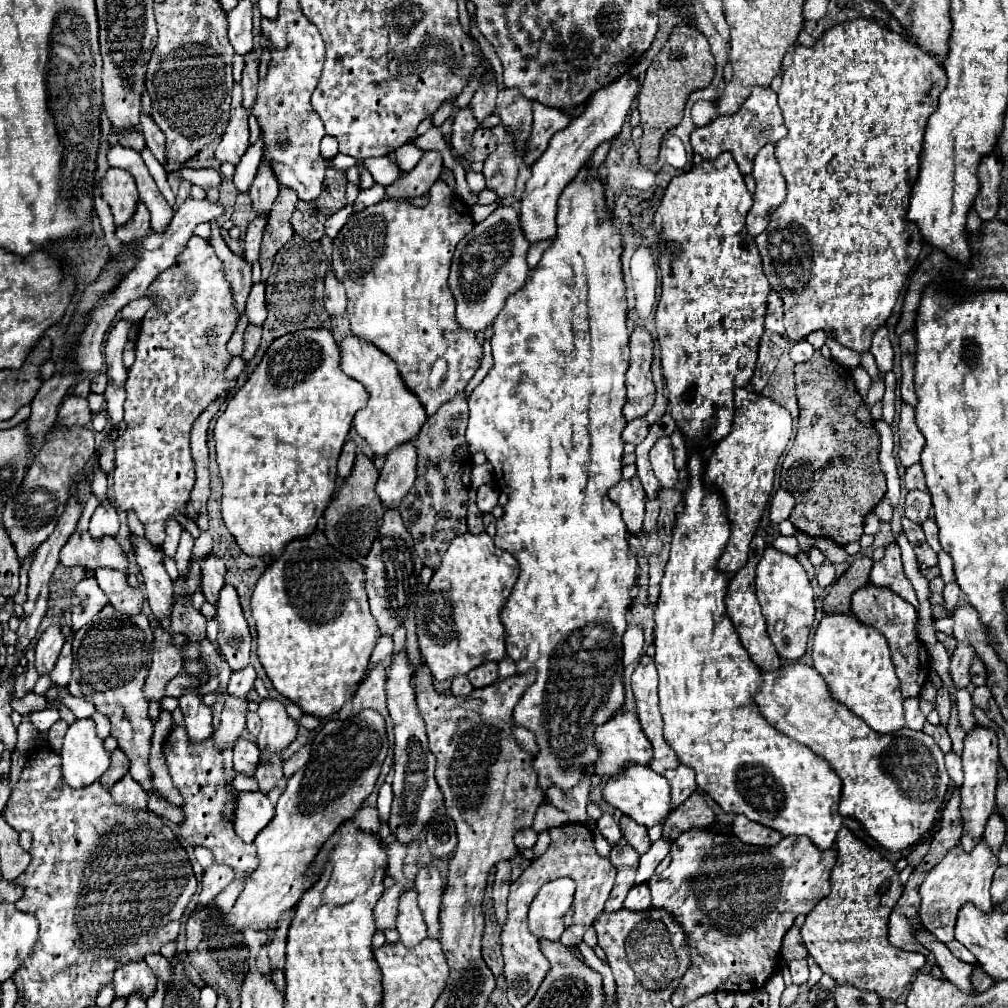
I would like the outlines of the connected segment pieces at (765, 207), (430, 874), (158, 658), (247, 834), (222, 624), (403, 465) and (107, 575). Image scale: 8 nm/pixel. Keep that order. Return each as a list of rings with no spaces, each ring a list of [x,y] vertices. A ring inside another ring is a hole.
[[[765,145],[757,157],[753,167],[753,177],[757,183],[757,191],[753,195],[755,203],[747,213],[747,233],[751,237],[761,235],[771,219],[771,213],[783,203],[785,199],[785,179],[775,159],[775,145]]]
[[[435,867],[421,869],[415,879],[415,889],[419,893],[419,909],[423,911],[423,919],[427,923],[427,935],[439,939],[439,907],[443,897],[443,883],[439,871]]]
[[[155,629],[155,653],[153,653],[153,665],[149,669],[143,695],[147,701],[157,701],[165,697],[167,683],[181,671],[181,649],[175,649],[171,645],[169,633],[163,629]]]
[[[239,791],[235,797],[235,831],[245,843],[253,843],[257,833],[273,819],[275,807],[261,791]]]
[[[225,585],[219,601],[217,601],[217,619],[219,619],[219,635],[217,643],[221,655],[229,663],[233,671],[239,671],[249,665],[251,651],[251,635],[247,621],[243,619],[237,591],[231,585]]]
[[[413,443],[395,447],[385,457],[385,467],[379,473],[379,481],[375,487],[385,509],[397,509],[401,505],[403,497],[415,483],[415,467],[417,451]]]
[[[97,569],[95,571],[97,583],[107,595],[109,605],[123,615],[137,615],[141,611],[141,605],[145,603],[145,597],[141,589],[133,589],[127,583],[127,576],[120,571],[109,569]]]

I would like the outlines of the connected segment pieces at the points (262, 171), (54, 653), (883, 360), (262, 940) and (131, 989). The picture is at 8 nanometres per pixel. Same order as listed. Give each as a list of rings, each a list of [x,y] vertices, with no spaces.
[[[263,159],[257,169],[255,181],[249,189],[249,197],[253,201],[257,215],[271,211],[271,205],[273,205],[277,193],[279,193],[279,183],[277,183],[277,177],[273,175],[273,167],[269,167],[269,161]]]
[[[51,625],[41,635],[41,639],[37,641],[37,647],[35,647],[35,669],[39,675],[49,675],[53,671],[63,643],[65,643],[65,639],[61,635],[59,625]]]
[[[879,327],[873,333],[873,343],[871,343],[871,353],[875,357],[875,363],[881,373],[887,373],[893,369],[893,347],[887,335],[887,327]]]
[[[249,929],[245,933],[245,939],[247,939],[247,947],[251,949],[251,953],[257,955],[267,943],[267,931],[253,931],[253,929]]]
[[[145,961],[127,963],[115,971],[113,987],[115,987],[115,997],[127,999],[133,993],[139,993],[143,999],[149,999],[157,989],[157,979]]]

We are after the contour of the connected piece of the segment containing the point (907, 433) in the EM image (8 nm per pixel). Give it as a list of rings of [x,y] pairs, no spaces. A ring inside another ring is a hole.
[[[905,401],[901,403],[901,413],[899,413],[899,437],[901,437],[901,443],[899,443],[901,463],[905,467],[919,463],[919,455],[923,451],[925,437],[917,429],[915,409],[911,405],[905,405]]]

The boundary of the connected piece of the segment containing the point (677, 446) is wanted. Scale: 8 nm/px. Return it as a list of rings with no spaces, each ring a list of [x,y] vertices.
[[[675,431],[669,437],[669,441],[671,441],[671,447],[673,447],[673,455],[675,455],[675,467],[683,469],[685,463],[687,463],[687,443],[685,443],[685,437],[679,431]]]

